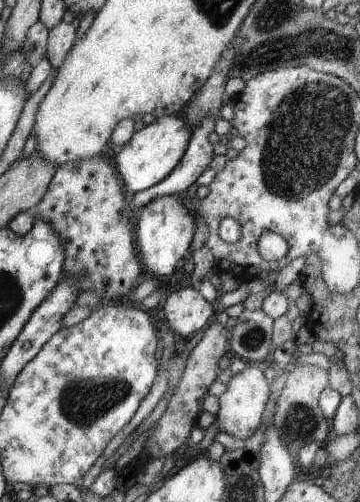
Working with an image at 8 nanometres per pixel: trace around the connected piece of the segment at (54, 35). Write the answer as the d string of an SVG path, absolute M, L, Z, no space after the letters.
M63 21L55 24L51 30L48 30L46 40L46 57L52 69L59 68L67 56L67 51L75 42L75 30L77 26Z

